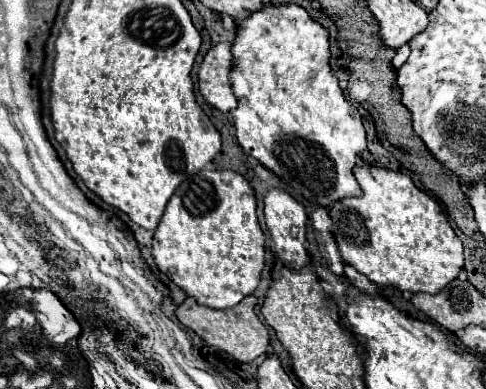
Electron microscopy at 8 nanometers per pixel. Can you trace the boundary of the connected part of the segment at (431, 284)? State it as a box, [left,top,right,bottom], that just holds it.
[329,166,463,294]

